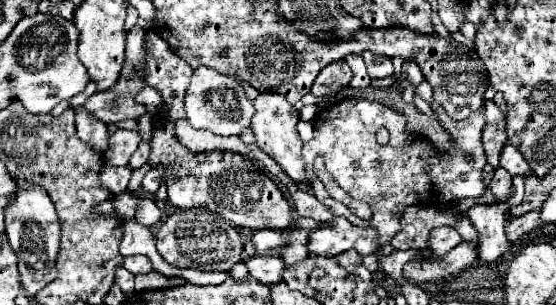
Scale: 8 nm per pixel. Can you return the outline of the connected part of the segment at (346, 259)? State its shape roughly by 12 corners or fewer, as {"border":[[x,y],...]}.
{"border":[[345,251],[337,257],[339,265],[359,277],[371,277],[361,265],[357,251]]}

